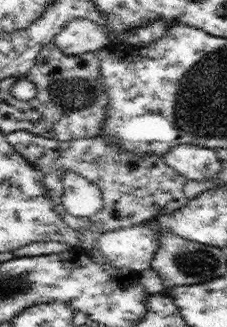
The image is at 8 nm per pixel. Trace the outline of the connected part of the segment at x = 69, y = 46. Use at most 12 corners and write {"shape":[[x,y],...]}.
{"shape":[[84,18],[66,23],[53,43],[69,56],[111,44],[102,26]]}

